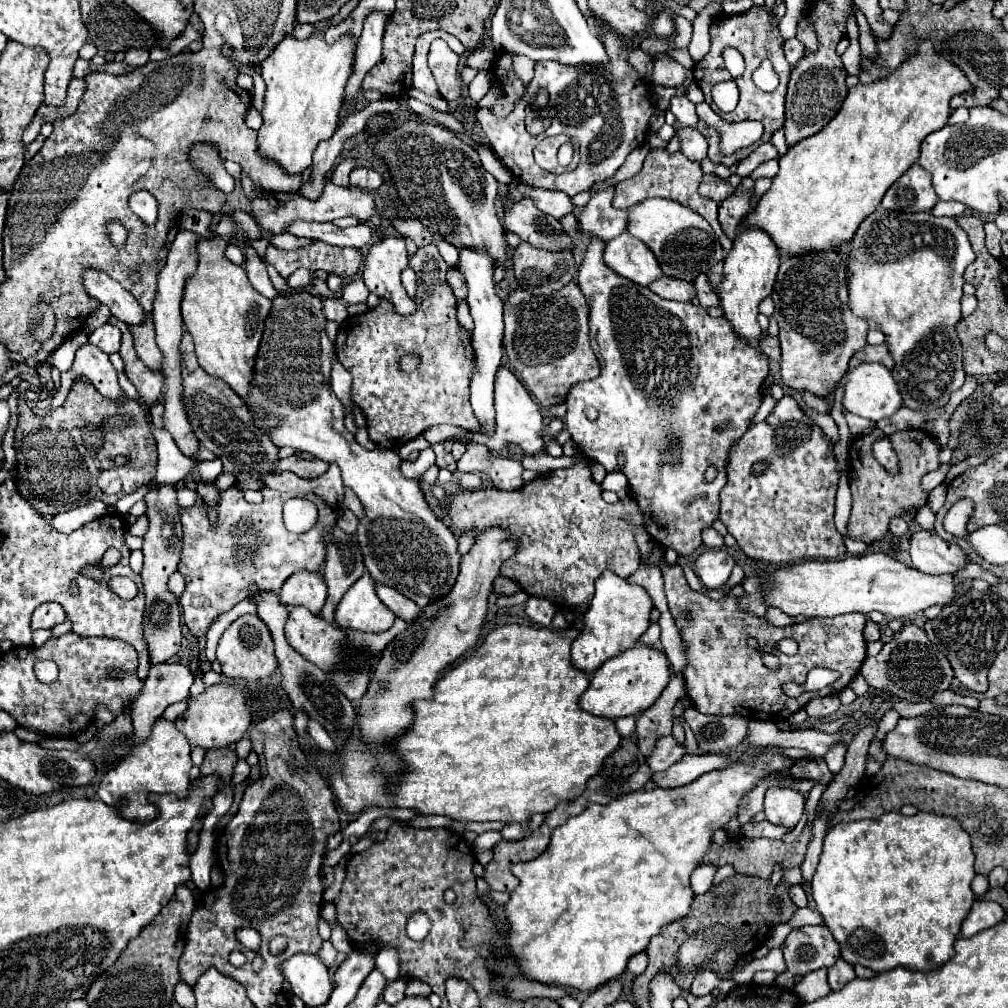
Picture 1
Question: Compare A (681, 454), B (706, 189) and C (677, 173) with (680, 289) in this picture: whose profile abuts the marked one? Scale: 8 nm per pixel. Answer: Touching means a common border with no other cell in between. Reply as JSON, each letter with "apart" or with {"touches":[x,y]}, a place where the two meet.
{"A":{"touches":[666,298]},"B":"apart","C":"apart"}

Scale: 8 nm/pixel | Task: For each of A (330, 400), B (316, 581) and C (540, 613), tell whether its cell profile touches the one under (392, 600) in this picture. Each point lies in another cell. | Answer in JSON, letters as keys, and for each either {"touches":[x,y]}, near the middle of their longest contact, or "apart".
{"A":{"touches":[400,592]},"B":"apart","C":"apart"}

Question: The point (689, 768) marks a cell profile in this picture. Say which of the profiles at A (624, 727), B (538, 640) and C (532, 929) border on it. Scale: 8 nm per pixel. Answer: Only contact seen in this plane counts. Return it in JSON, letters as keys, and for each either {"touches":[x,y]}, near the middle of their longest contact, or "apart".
{"A":"apart","B":"apart","C":{"touches":[696,778]}}

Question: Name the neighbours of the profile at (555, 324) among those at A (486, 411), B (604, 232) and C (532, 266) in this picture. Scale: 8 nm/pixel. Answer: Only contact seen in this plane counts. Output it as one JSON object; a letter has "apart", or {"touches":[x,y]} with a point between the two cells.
{"A":{"touches":[503,328]},"B":"apart","C":{"touches":[547,294]}}

